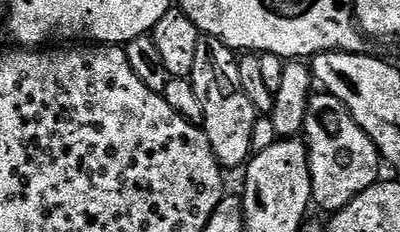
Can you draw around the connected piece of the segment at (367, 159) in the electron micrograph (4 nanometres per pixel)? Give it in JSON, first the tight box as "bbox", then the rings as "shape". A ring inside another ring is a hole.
{"bbox":[302,94,380,214],"shape":[[[329,94],[318,95],[311,95],[302,130],[306,161],[310,164],[313,203],[317,207],[319,204],[326,214],[333,214],[348,206],[352,198],[379,183],[380,157],[378,147],[372,142],[372,138],[368,138],[368,134],[364,134],[364,130],[360,130],[344,102]]]}

